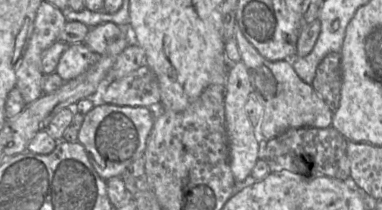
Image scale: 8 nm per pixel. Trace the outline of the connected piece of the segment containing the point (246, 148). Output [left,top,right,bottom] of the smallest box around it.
[224,61,259,183]

